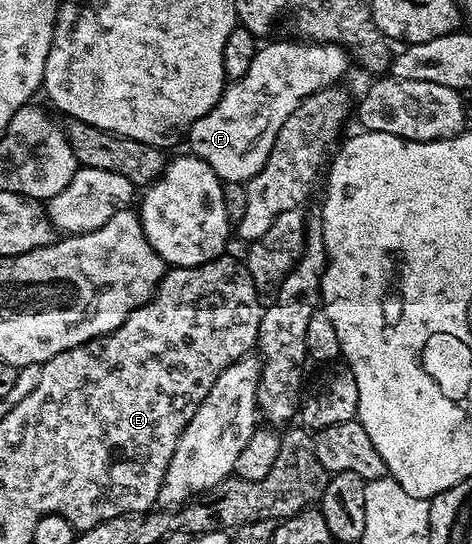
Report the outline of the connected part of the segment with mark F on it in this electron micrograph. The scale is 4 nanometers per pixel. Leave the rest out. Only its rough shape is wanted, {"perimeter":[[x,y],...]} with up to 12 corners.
{"perimeter":[[261,45],[187,132],[223,183],[249,182],[306,96],[337,85],[341,46]]}

